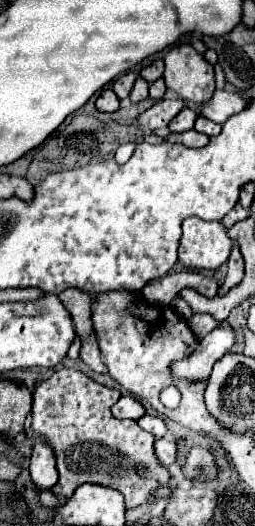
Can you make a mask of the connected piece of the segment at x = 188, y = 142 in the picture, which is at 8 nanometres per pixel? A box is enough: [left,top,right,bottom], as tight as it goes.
[165,129,209,147]

